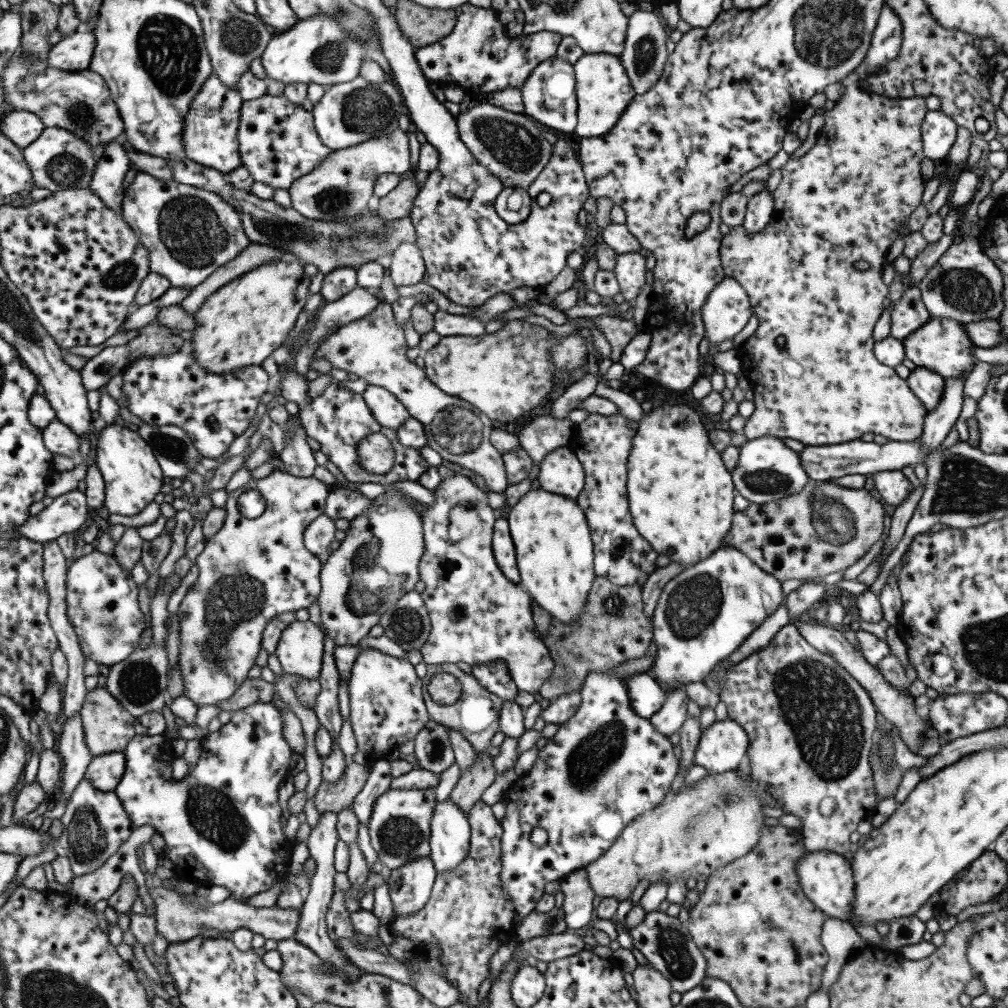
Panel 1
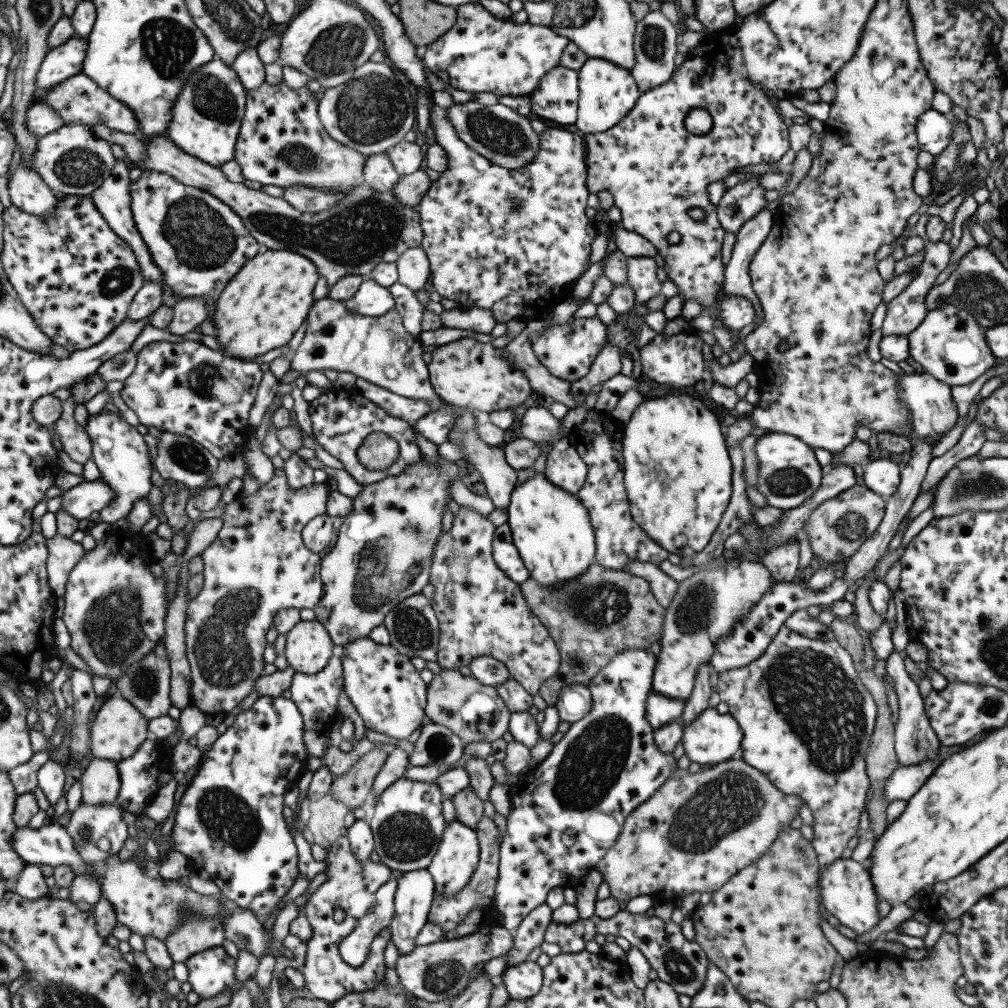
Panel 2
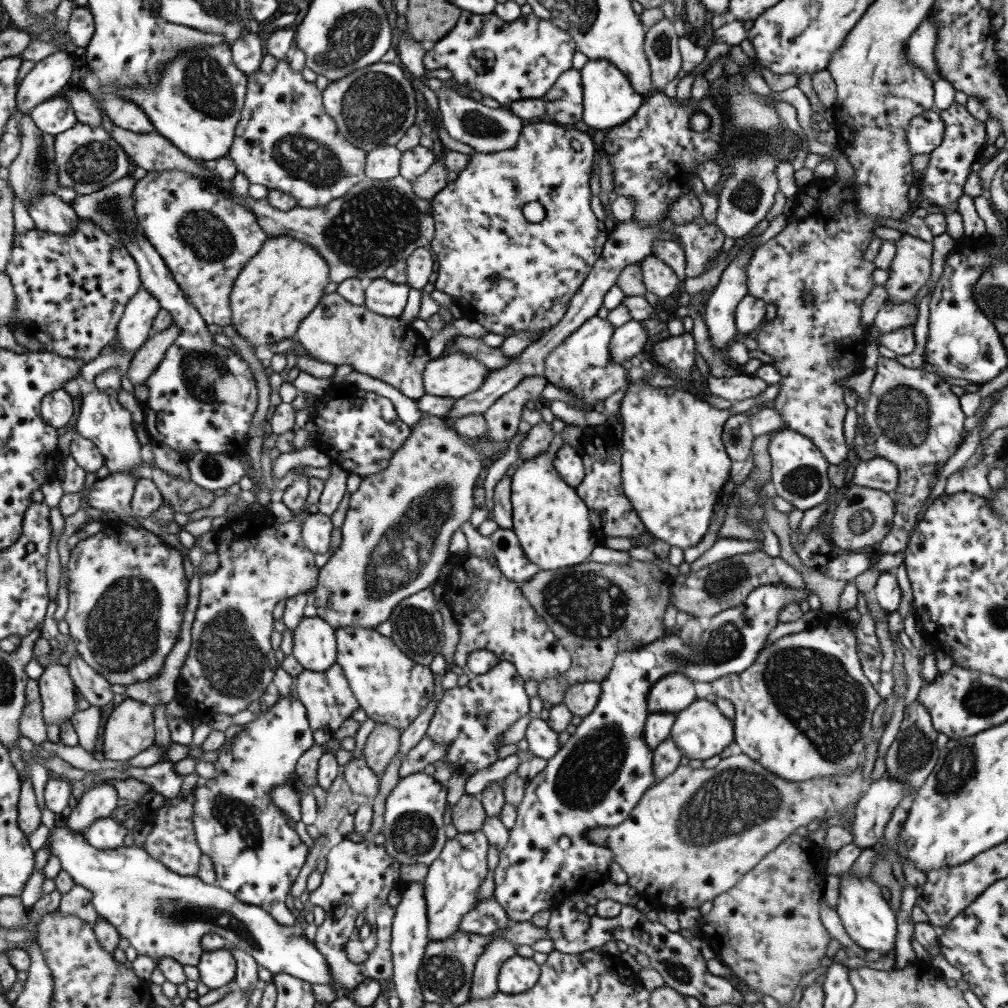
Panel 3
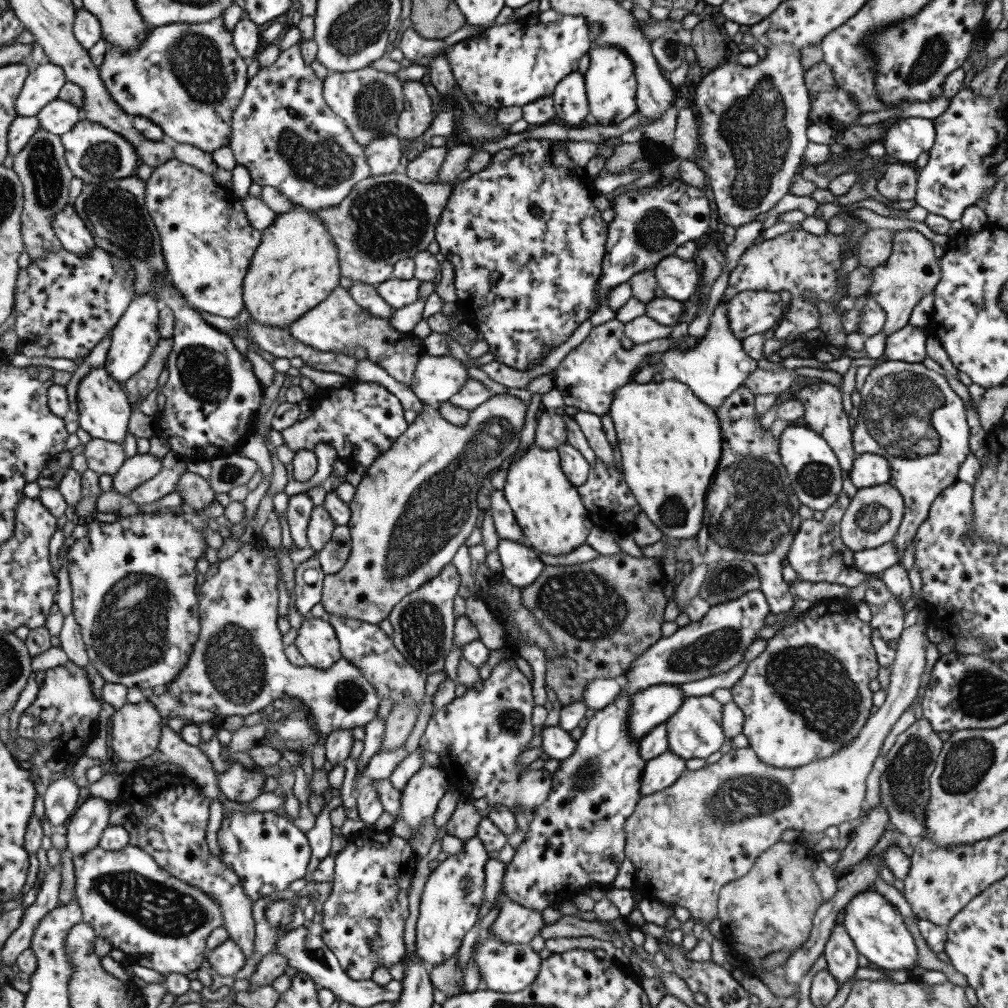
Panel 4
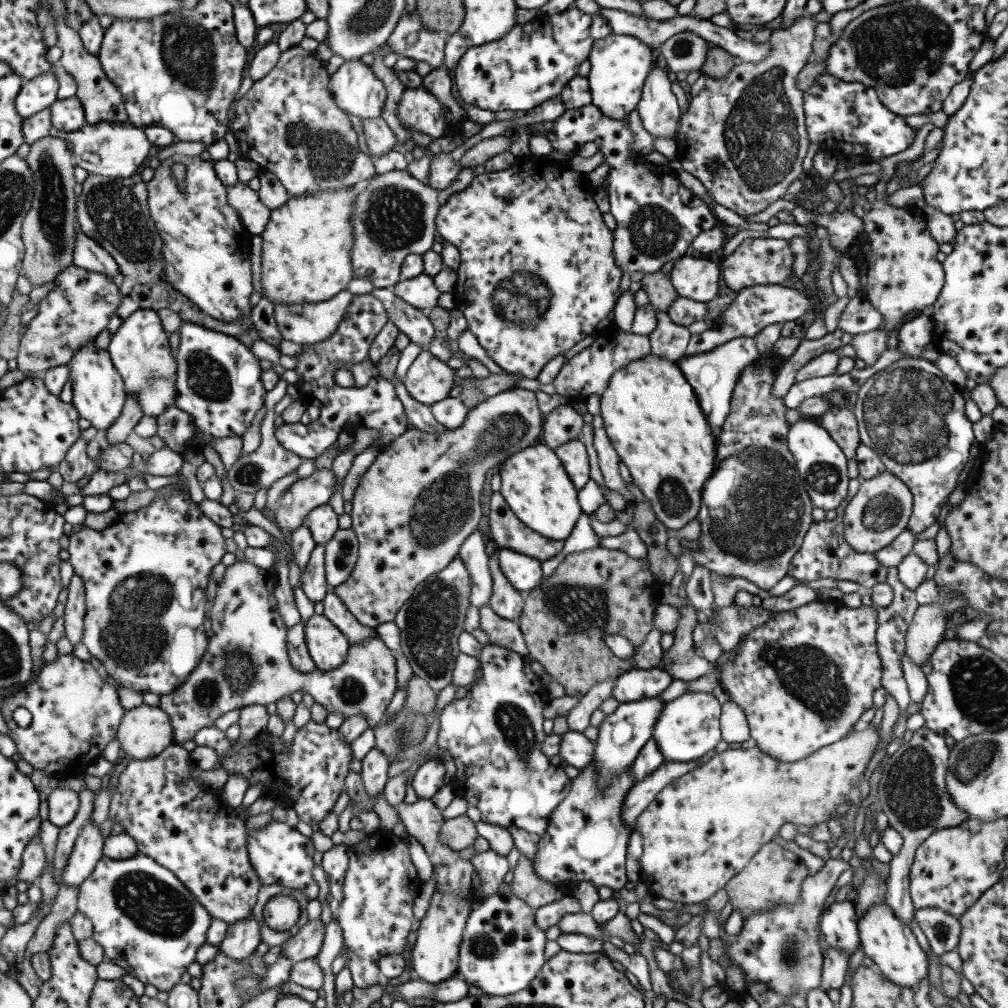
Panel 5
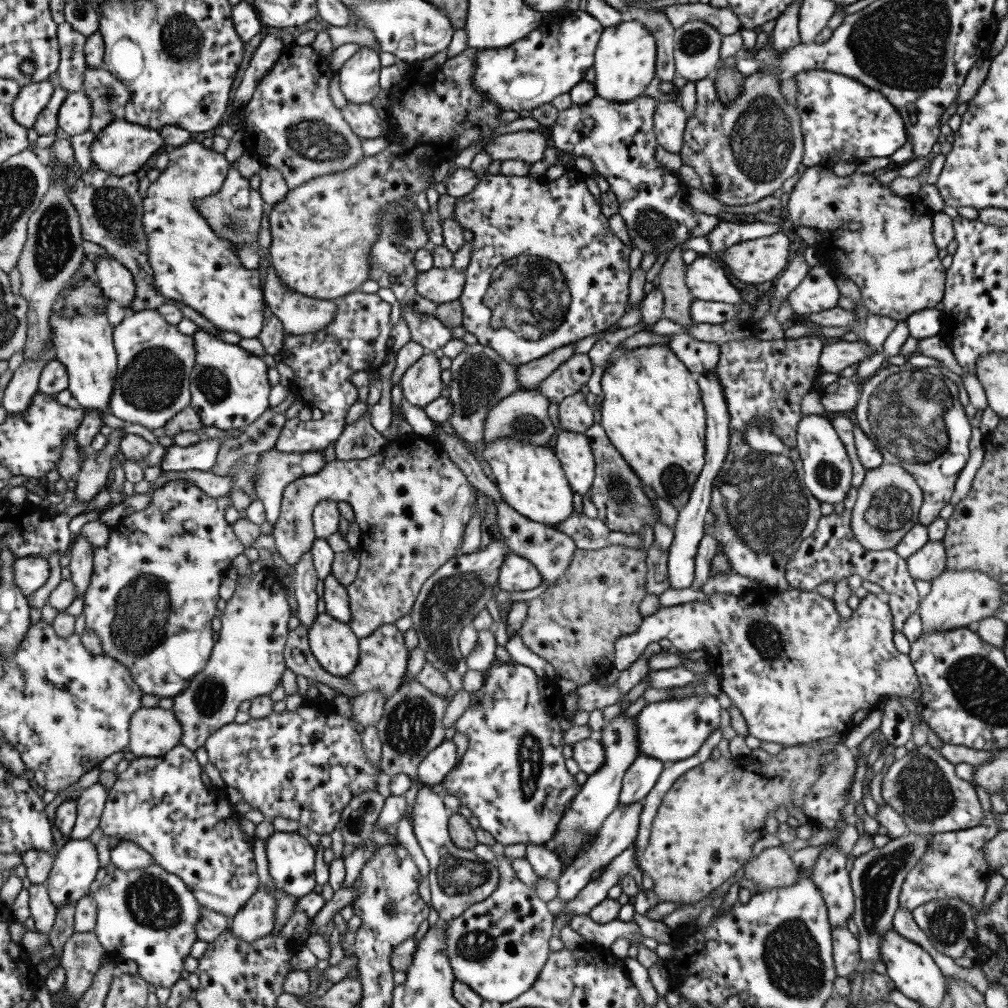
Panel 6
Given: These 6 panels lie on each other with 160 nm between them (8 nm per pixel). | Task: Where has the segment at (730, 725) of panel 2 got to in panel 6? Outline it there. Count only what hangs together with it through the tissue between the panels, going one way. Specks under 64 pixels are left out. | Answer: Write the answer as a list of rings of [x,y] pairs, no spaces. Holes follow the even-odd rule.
[[[702,693],[645,704],[635,716],[638,755],[656,758],[665,764],[693,756],[705,746],[709,735],[718,726],[719,709],[720,704],[716,697]]]

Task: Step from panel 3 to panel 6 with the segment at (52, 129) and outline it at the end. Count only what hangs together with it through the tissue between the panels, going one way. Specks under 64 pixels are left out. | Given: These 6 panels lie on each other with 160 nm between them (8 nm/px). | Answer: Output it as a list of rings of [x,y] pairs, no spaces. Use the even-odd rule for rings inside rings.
[[[82,90],[67,93],[57,111],[56,126],[69,136],[83,134],[88,130],[90,116],[90,100],[85,93]]]

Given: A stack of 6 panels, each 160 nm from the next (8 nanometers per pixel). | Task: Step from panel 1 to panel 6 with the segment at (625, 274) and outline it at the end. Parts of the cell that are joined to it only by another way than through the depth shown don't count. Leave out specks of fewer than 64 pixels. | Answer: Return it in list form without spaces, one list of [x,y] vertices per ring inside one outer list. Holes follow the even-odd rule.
[[[696,256],[686,266],[685,286],[697,300],[725,304],[741,304],[739,291],[729,283],[725,267],[708,256]]]

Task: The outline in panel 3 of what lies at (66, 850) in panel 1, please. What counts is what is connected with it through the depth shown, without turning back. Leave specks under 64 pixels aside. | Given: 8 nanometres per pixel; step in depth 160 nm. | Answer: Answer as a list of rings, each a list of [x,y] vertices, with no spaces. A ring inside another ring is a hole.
[[[99,817],[82,830],[82,837],[97,850],[113,850],[127,842],[127,829],[109,817]]]

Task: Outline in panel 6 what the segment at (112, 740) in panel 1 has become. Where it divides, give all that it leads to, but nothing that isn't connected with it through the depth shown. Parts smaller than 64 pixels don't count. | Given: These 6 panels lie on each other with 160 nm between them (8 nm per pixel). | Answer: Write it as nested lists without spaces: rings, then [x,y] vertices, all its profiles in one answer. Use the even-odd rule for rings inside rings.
[[[138,708],[128,724],[129,752],[136,757],[157,757],[179,745],[180,724],[171,709]]]

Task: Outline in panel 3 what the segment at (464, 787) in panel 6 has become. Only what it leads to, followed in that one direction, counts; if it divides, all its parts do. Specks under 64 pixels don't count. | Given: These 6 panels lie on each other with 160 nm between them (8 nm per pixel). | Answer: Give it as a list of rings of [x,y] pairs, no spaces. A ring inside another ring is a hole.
[[[500,660],[485,674],[471,675],[465,686],[447,689],[433,711],[425,734],[436,743],[446,746],[443,760],[453,763],[455,769],[465,770],[468,775],[493,764],[497,760],[495,753],[500,746],[500,734],[518,718],[530,713],[528,701],[530,698],[523,689],[523,682],[523,679],[517,675],[515,666]]]

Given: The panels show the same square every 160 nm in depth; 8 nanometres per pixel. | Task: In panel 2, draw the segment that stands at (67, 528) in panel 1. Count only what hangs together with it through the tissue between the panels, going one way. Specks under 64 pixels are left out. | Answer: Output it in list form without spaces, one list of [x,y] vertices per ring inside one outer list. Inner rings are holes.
[[[83,480],[62,492],[58,510],[68,512],[81,520],[87,518],[91,512],[99,512],[103,508],[108,508],[113,497],[114,492],[103,481]]]

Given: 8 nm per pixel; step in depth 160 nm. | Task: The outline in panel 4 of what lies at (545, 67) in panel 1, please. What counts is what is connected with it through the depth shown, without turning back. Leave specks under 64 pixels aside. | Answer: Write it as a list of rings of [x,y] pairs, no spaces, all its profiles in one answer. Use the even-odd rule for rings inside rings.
[[[575,71],[561,78],[550,97],[554,117],[565,122],[567,126],[580,126],[588,120],[588,104],[582,74]]]

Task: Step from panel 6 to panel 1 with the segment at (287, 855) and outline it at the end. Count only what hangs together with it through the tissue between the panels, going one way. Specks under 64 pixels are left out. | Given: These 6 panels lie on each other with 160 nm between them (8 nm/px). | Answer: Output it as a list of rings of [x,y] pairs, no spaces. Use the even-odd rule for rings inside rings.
[[[254,702],[251,706],[246,706],[241,710],[232,711],[229,722],[222,724],[219,730],[210,732],[200,740],[200,754],[193,769],[180,780],[171,778],[171,761],[167,758],[167,753],[162,749],[162,738],[160,735],[143,736],[133,735],[123,750],[124,771],[117,786],[112,790],[120,800],[121,806],[131,821],[133,827],[150,824],[164,840],[163,853],[173,863],[175,878],[183,881],[191,881],[196,885],[203,883],[207,886],[217,885],[229,890],[231,898],[237,902],[244,903],[249,896],[259,894],[269,890],[275,884],[275,880],[282,879],[289,869],[290,842],[281,833],[281,808],[277,805],[277,785],[285,776],[289,775],[289,755],[292,749],[286,745],[285,739],[281,736],[282,714],[280,710],[270,702]]]

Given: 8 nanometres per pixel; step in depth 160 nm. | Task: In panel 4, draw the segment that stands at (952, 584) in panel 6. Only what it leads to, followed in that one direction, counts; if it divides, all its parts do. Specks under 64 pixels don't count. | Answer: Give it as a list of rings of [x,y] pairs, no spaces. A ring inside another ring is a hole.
[[[922,618],[901,631],[890,665],[883,703],[867,717],[857,736],[835,754],[789,769],[763,764],[748,746],[730,749],[715,763],[705,764],[697,770],[685,769],[673,784],[640,796],[633,812],[622,824],[625,835],[624,857],[631,861],[635,869],[632,888],[640,894],[640,898],[684,908],[689,911],[694,922],[699,921],[705,927],[717,916],[719,890],[745,875],[759,854],[779,841],[783,830],[821,832],[829,826],[857,818],[859,808],[864,805],[865,778],[871,770],[871,764],[879,756],[879,749],[891,726],[916,696],[925,668],[924,648],[928,642],[925,630],[925,620]]]

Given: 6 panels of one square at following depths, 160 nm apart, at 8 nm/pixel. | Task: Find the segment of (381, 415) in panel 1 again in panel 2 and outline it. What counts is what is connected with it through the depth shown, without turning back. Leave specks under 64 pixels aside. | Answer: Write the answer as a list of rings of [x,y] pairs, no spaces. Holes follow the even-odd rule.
[[[357,378],[353,386],[367,400],[371,401],[375,407],[387,411],[387,414],[393,418],[401,419],[409,424],[415,423],[419,418],[425,416],[425,413],[431,412],[429,401],[407,399],[393,392],[381,389],[366,380]]]

